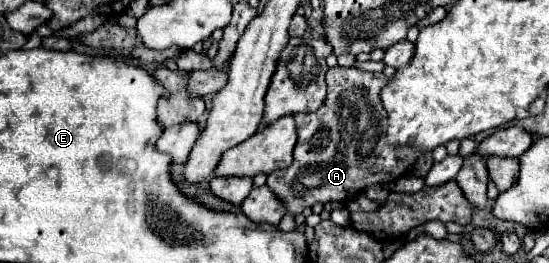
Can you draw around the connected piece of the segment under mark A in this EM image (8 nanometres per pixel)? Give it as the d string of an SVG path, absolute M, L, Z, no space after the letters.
M330 68L326 72L328 94L314 114L296 114L298 142L290 168L268 174L268 188L284 202L286 214L302 214L314 204L346 202L364 188L390 184L400 178L418 152L408 146L386 144L386 112L380 102L380 90L388 84L382 72L364 72L352 68Z

